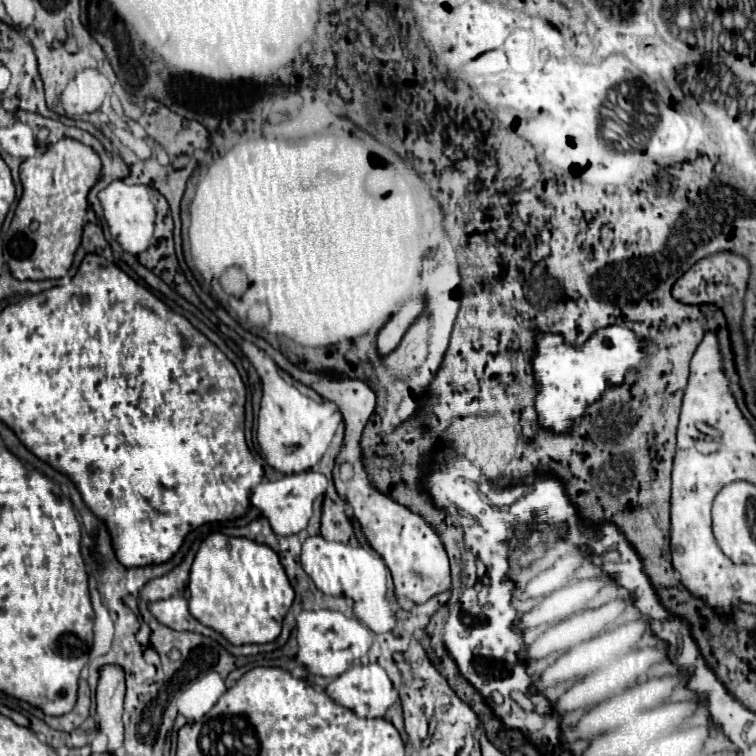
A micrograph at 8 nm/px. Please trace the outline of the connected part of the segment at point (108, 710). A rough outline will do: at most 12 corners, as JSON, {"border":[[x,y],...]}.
{"border":[[100,669],[96,713],[108,751],[122,747],[124,669]]}

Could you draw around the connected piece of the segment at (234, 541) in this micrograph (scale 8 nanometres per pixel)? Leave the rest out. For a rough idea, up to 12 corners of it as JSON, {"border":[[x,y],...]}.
{"border":[[212,533],[192,617],[232,645],[274,641],[294,601],[268,545]]}

